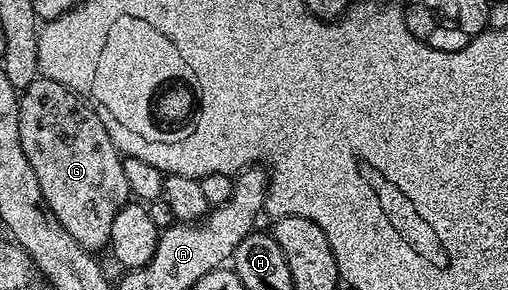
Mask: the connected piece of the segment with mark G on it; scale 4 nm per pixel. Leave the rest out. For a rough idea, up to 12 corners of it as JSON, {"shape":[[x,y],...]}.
{"shape":[[40,78],[17,127],[49,210],[87,252],[132,199],[88,101]]}

